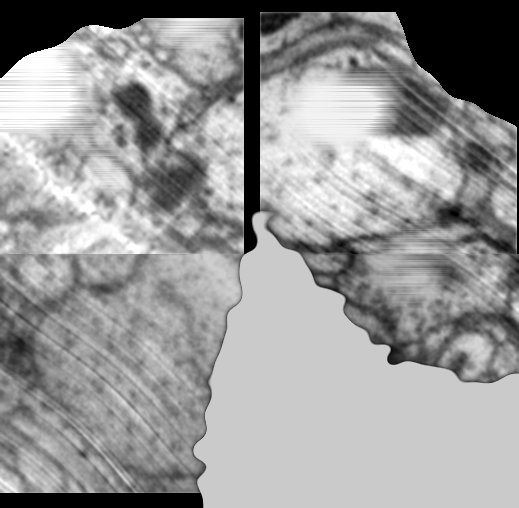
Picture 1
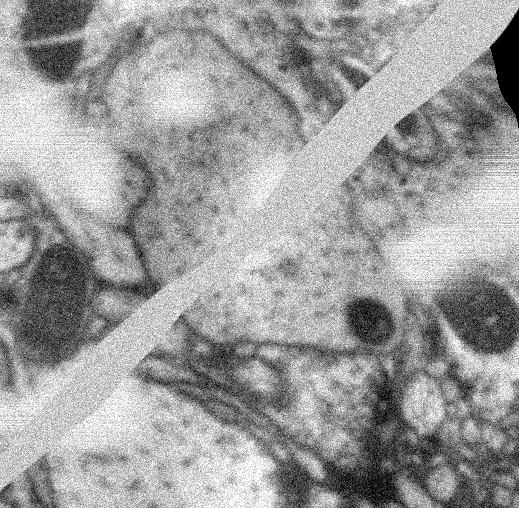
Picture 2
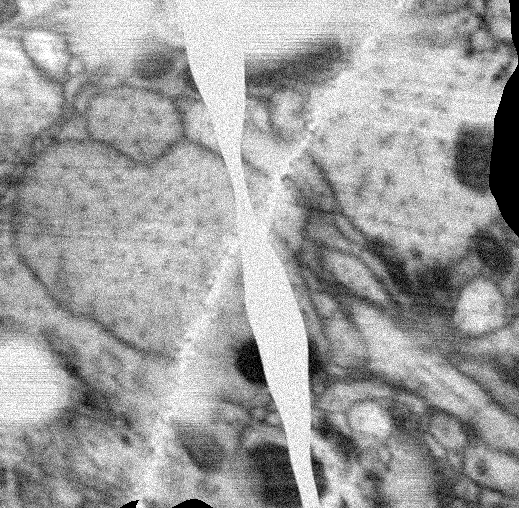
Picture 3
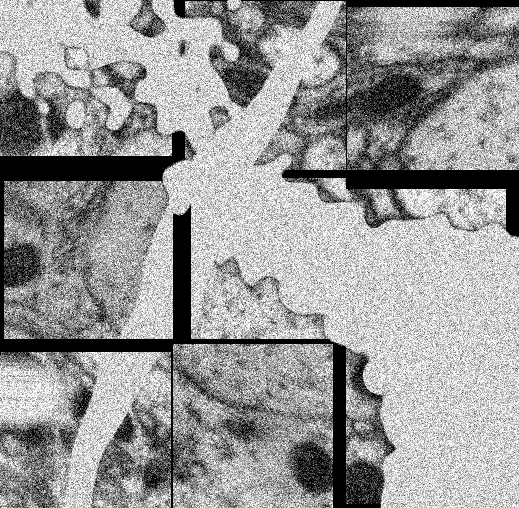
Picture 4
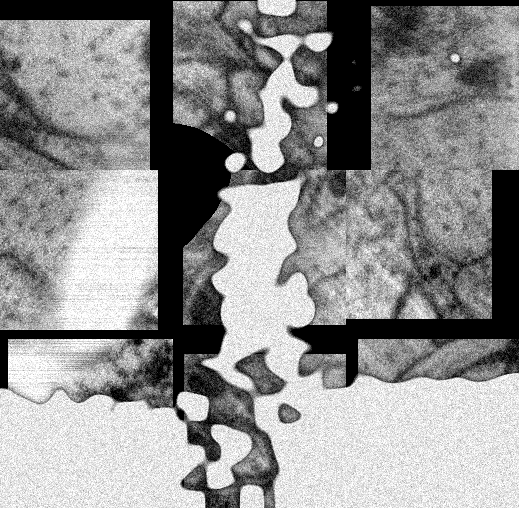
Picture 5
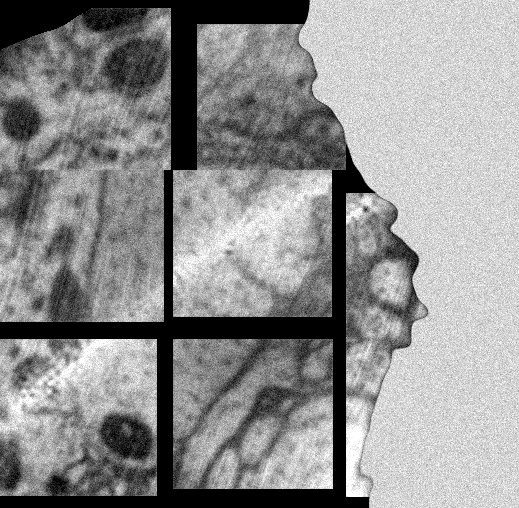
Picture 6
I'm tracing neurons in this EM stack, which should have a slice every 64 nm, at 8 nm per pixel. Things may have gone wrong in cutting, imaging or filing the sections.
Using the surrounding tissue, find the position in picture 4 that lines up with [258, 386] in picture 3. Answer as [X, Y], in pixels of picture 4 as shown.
[367, 399]

